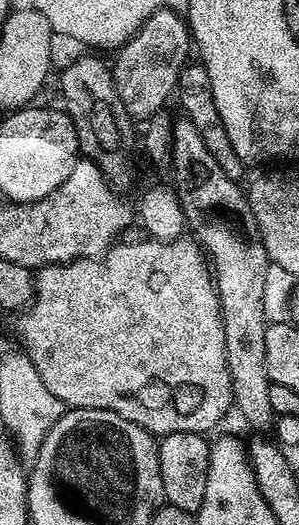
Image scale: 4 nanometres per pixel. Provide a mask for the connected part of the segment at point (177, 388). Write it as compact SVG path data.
M182 236L175 238L170 242L162 242L156 240L146 240L147 242L123 242L111 247L102 258L79 258L75 262L65 262L62 266L44 266L34 275L35 280L35 296L30 306L26 307L18 315L19 318L19 338L23 341L22 349L29 356L29 360L33 360L33 364L37 368L37 372L41 375L41 380L49 387L49 392L53 392L53 396L57 396L57 400L63 402L67 408L97 408L98 410L108 410L109 412L117 412L117 416L125 416L125 420L129 420L138 426L144 426L148 432L156 436L172 434L173 432L193 432L194 434L206 435L207 430L211 430L223 417L227 414L227 409L232 409L231 401L231 381L229 380L229 368L227 367L227 357L225 356L225 328L223 327L223 313L219 307L219 297L215 291L215 280L211 273L209 259L203 253L198 241L191 236Z

